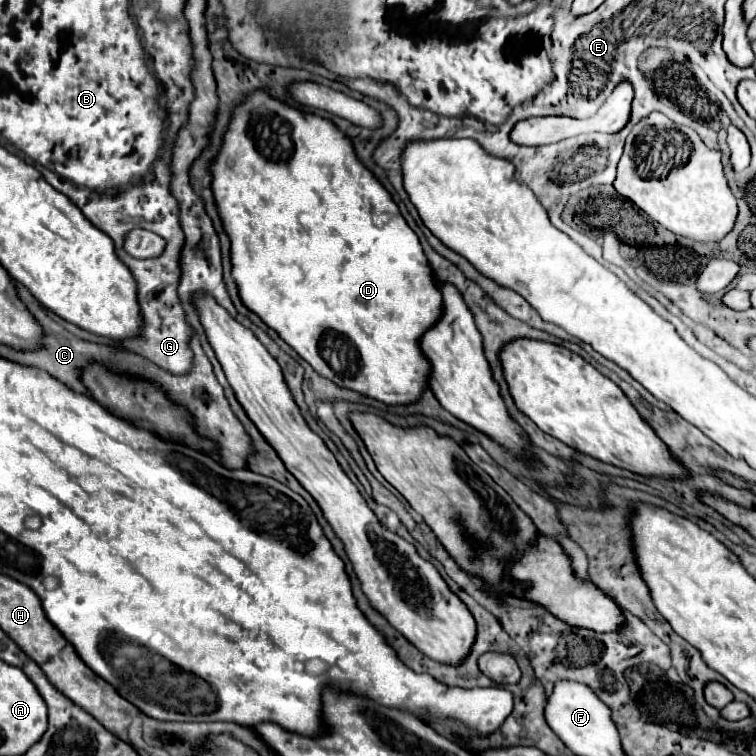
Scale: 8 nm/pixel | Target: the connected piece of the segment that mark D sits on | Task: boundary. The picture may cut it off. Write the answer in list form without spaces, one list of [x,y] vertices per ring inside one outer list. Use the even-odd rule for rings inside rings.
[[[256,91],[236,107],[230,129],[224,135],[222,153],[216,157],[212,165],[212,175],[214,175],[212,189],[216,205],[224,221],[224,229],[232,241],[232,277],[238,285],[242,303],[250,311],[254,311],[270,329],[274,329],[306,363],[310,363],[310,367],[318,375],[330,379],[332,383],[352,389],[370,399],[378,399],[380,403],[392,407],[412,405],[420,401],[422,393],[430,387],[428,381],[432,373],[430,361],[420,349],[420,339],[426,333],[426,329],[432,329],[442,319],[444,299],[438,289],[434,269],[430,267],[430,261],[420,247],[418,235],[408,227],[390,193],[356,159],[350,139],[346,139],[346,135],[342,135],[332,121],[288,107],[272,99],[266,91]]]

